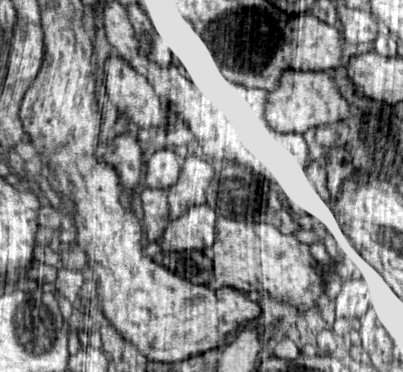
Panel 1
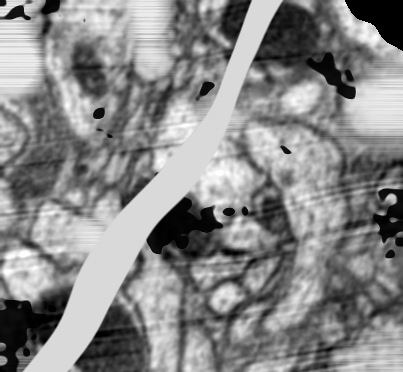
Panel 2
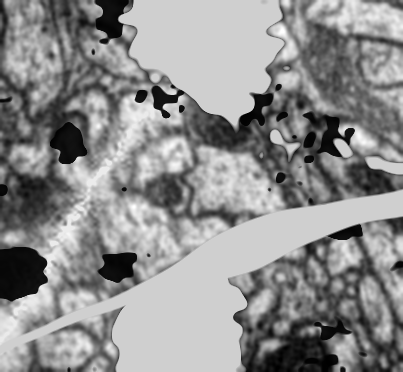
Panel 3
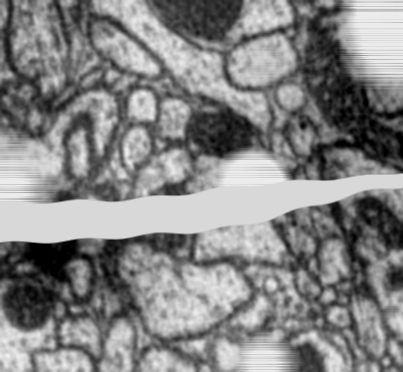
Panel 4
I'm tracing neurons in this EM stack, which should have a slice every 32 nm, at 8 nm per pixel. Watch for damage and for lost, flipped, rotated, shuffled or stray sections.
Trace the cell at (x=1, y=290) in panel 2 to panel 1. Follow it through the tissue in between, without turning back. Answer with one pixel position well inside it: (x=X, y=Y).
(x=324, y=10)

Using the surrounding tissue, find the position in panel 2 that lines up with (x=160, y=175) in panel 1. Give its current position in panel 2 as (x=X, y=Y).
(x=232, y=296)

